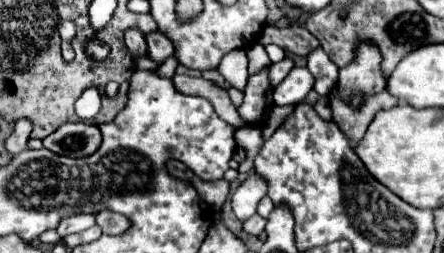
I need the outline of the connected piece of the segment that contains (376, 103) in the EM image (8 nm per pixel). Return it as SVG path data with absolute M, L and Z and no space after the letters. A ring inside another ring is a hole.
M333 86L333 90L327 94L327 100L329 100L329 108L333 112L333 122L337 122L341 132L353 142L359 142L363 138L363 134L365 134L367 126L371 124L377 110L393 108L399 104L399 100L393 98L387 90L381 90L379 94L363 94L363 104L357 108L351 108L341 98L337 86Z

